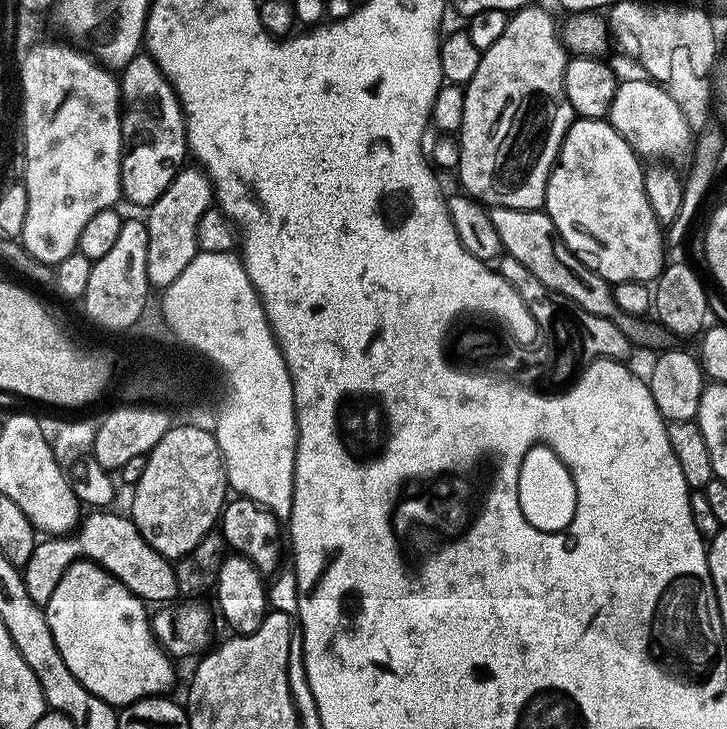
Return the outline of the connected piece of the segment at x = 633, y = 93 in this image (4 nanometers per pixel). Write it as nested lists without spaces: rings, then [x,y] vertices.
[[[651,78],[643,79],[619,81],[614,102],[606,117],[608,123],[641,158],[657,156],[660,160],[676,160],[687,152],[691,153],[694,133],[678,103],[674,102],[667,87],[657,84]]]

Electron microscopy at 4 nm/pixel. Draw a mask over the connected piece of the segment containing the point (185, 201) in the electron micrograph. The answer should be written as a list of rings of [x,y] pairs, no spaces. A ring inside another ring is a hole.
[[[185,166],[166,186],[166,190],[147,209],[146,223],[149,228],[149,254],[146,268],[149,282],[163,290],[190,266],[190,262],[200,251],[198,228],[200,220],[214,204],[214,184],[208,172],[199,167]]]

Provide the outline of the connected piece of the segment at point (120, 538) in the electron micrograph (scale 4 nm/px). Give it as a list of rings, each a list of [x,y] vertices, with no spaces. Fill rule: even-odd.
[[[91,511],[74,531],[37,543],[27,566],[22,569],[26,590],[34,602],[41,607],[47,605],[62,574],[80,559],[93,561],[106,569],[145,603],[164,602],[175,596],[180,583],[175,565],[142,538],[131,517],[112,511]]]

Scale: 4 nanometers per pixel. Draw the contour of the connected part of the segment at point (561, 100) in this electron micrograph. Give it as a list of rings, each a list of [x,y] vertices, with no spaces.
[[[529,6],[509,15],[502,38],[498,38],[494,46],[483,49],[474,78],[463,89],[465,110],[458,131],[458,175],[465,193],[488,206],[527,212],[543,209],[552,167],[556,165],[572,121],[577,119],[564,81],[569,63],[570,55],[560,45],[560,36],[556,33],[556,20],[546,9]]]

